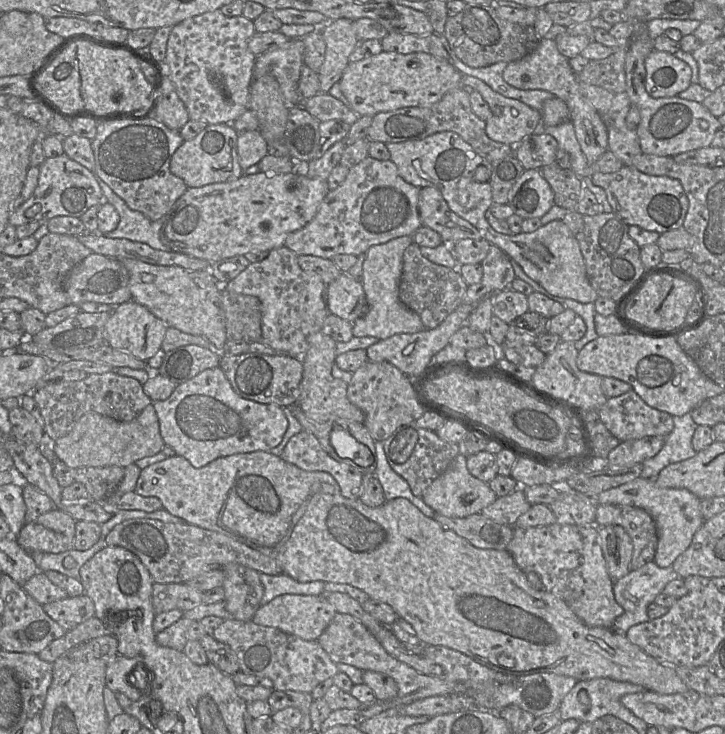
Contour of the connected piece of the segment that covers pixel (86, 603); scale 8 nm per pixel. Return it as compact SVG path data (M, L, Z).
M85 594L65 597L42 605L46 614L57 623L67 627L74 626L95 616L93 601Z

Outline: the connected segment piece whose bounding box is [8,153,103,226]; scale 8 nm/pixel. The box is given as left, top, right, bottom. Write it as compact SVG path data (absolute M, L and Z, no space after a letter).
M64 153L45 158L39 166L38 183L32 195L8 217L8 224L19 226L29 222L46 224L56 216L80 218L91 206L103 202L103 193L94 174Z

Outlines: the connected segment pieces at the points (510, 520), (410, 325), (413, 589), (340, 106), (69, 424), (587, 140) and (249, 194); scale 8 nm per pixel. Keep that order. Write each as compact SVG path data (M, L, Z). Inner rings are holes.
M518 487L506 496L497 497L481 513L498 524L516 527L517 519L528 511L530 507L531 505L526 499L524 488Z
M401 236L374 245L365 253L361 283L367 298L368 312L352 323L353 336L386 339L395 334L416 333L425 329L420 316L399 298L404 251L413 243L412 236Z
M254 451L219 457L201 468L194 468L187 459L175 454L141 469L134 491L144 497L157 497L161 501L163 509L184 522L224 534L272 558L281 568L283 574L298 582L322 581L324 583L350 584L367 593L371 599L389 604L398 618L404 619L413 627L423 646L442 645L457 650L498 673L506 675L552 673L570 676L578 681L609 678L640 685L647 691L659 694L684 693L689 690L677 675L673 666L659 663L637 645L631 643L625 633L617 632L613 628L587 626L563 600L546 590L538 591L532 588L525 573L517 566L508 551L481 549L473 546L465 538L444 528L433 518L425 516L406 498L386 500L382 506L371 508L359 499L351 500L344 497L338 483L329 473L305 471L270 451Z
M319 92L303 100L302 107L319 122L341 120L352 125L359 118L348 106L329 93Z
M113 371L88 374L84 379L47 384L32 392L44 420L45 439L53 442L69 433L77 420L87 412L97 412L118 421L128 422L152 400L135 378L122 376Z
M552 37L540 39L536 49L524 58L507 64L503 79L509 85L522 90L545 90L554 95L542 107L541 120L544 126L557 126L563 122L573 123L576 138L589 165L608 150L607 128L598 112L580 91L578 74L569 65L569 59L562 55Z
M293 172L242 174L232 181L188 187L166 215L160 229L160 240L170 251L208 262L244 256L250 252L271 251L282 247L289 233L303 228L313 219L329 191L327 180L312 179L305 174Z

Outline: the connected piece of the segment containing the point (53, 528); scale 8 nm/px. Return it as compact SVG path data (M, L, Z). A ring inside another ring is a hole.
M53 508L30 523L25 523L16 538L27 552L61 553L73 549L76 520L67 513Z

